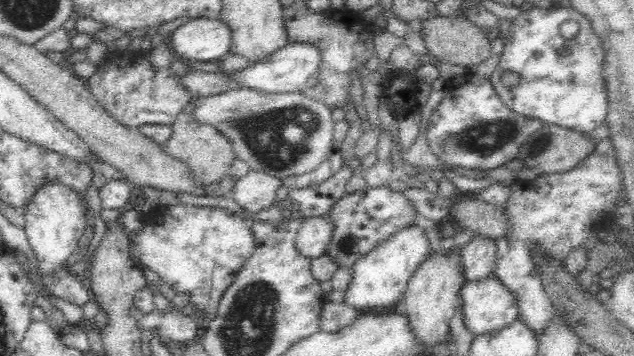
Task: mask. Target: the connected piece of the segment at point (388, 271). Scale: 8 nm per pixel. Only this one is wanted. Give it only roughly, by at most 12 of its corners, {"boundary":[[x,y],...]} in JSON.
{"boundary":[[413,225],[352,265],[341,303],[395,309],[429,251]]}

